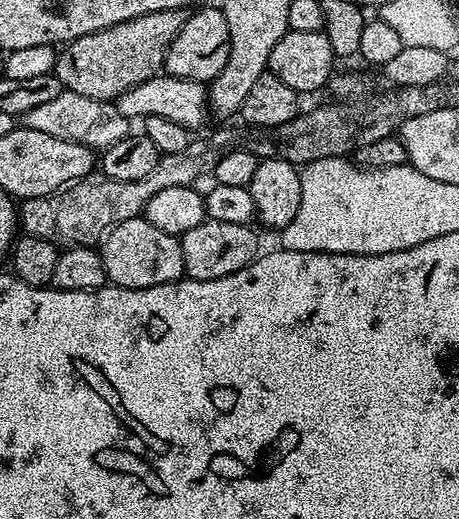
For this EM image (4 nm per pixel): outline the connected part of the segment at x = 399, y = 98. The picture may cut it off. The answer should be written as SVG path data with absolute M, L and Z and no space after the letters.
M439 84L427 85L426 87L402 87L401 89L388 87L385 88L385 93L376 93L373 95L373 97L368 95L363 99L353 99L343 103L332 103L336 105L320 105L317 107L317 109L310 110L309 113L307 113L307 111L301 111L297 113L294 119L290 119L290 123L282 123L278 127L262 127L261 129L251 129L248 127L243 127L244 129L216 129L212 134L209 135L209 137L200 137L197 139L197 141L196 138L189 140L186 151L178 151L178 155L161 156L158 167L154 167L154 171L150 171L149 174L144 176L142 179L130 179L129 181L126 179L110 179L102 171L93 171L87 173L87 175L84 176L81 181L73 181L71 185L61 189L59 193L51 193L50 195L42 195L41 197L23 198L23 200L21 200L18 205L18 225L19 228L23 230L25 234L27 234L27 236L37 237L38 239L46 239L51 245L57 247L75 247L78 245L92 247L95 246L97 242L99 242L101 238L105 236L105 234L107 234L109 229L113 229L113 227L118 223L126 223L126 219L134 219L135 217L141 216L141 214L143 214L144 208L146 207L146 203L150 203L150 199L154 199L154 195L158 191L166 191L166 187L182 187L183 185L192 185L193 183L196 183L196 180L198 180L199 177L204 177L207 175L207 173L208 176L215 174L216 168L218 167L218 159L222 159L222 155L224 153L228 153L231 149L248 149L258 159L263 159L266 157L269 157L270 159L278 159L281 157L282 159L286 159L290 164L297 167L308 165L314 160L326 159L328 156L347 158L349 155L355 154L357 149L366 147L378 139L386 139L387 137L393 136L393 134L399 130L400 125L402 123L406 123L406 119L414 119L414 115L426 115L430 111L441 108L442 100L440 101L440 88L441 86Z

